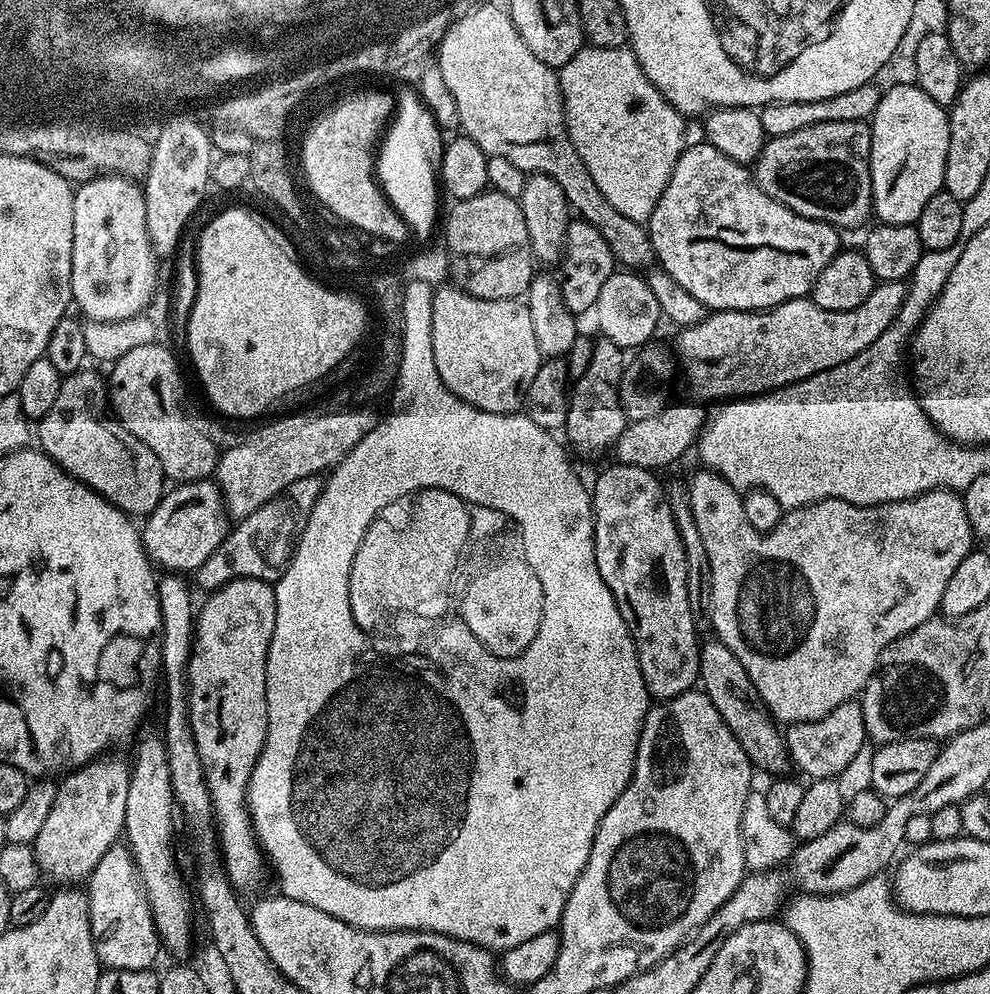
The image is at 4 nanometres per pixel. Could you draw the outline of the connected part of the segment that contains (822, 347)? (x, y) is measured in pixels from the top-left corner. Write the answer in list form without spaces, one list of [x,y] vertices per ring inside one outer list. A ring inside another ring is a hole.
[[[885,280],[877,283],[876,289],[870,298],[866,298],[866,302],[862,302],[862,306],[854,306],[854,310],[845,312],[822,310],[811,298],[787,300],[763,312],[713,311],[697,324],[675,333],[674,356],[679,371],[680,368],[684,371],[684,380],[689,390],[697,396],[693,396],[697,401],[727,402],[733,398],[761,396],[764,392],[772,392],[775,388],[785,388],[788,384],[810,378],[822,370],[830,370],[854,358],[854,354],[862,354],[862,350],[866,350],[866,346],[875,342],[878,334],[882,334],[882,330],[894,322],[907,293],[905,281]]]

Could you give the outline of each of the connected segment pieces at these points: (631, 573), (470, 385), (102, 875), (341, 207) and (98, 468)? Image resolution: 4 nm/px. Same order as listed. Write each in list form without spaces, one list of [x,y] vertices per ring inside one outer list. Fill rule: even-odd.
[[[609,464],[590,488],[598,574],[610,586],[610,594],[614,594],[614,602],[630,630],[649,697],[660,702],[672,700],[678,694],[693,691],[700,679],[701,641],[696,640],[698,620],[686,598],[686,554],[682,550],[682,538],[668,505],[665,485],[656,481],[657,473],[629,464]]]
[[[449,286],[449,288],[437,287],[432,294],[434,302],[434,318],[432,319],[432,341],[434,342],[434,366],[438,366],[438,374],[442,378],[442,382],[447,386],[448,391],[452,392],[459,400],[465,400],[470,406],[474,406],[478,410],[486,410],[490,414],[510,414],[511,412],[520,412],[522,405],[526,400],[525,389],[528,387],[529,376],[535,372],[541,359],[538,350],[538,341],[534,339],[534,325],[530,323],[530,310],[527,303],[521,302],[519,299],[514,300],[483,300],[482,298],[474,298],[469,292],[464,292],[461,288]],[[508,360],[524,360],[520,364],[520,368],[508,368]]]
[[[117,842],[106,850],[93,872],[87,876],[86,886],[90,930],[101,965],[114,970],[151,969],[156,955],[161,955],[162,945],[127,843]]]
[[[368,88],[365,92],[356,92],[353,96],[348,96],[345,100],[340,100],[336,105],[333,106],[329,112],[324,112],[316,121],[309,123],[307,129],[310,132],[308,136],[309,145],[306,150],[306,154],[309,155],[309,177],[310,182],[314,187],[325,196],[325,199],[332,203],[332,208],[337,208],[340,211],[340,216],[348,216],[348,221],[352,224],[361,224],[362,227],[367,230],[367,232],[380,232],[381,234],[387,234],[390,238],[402,238],[407,241],[409,239],[410,233],[408,230],[407,222],[402,219],[402,217],[396,212],[396,208],[391,202],[389,202],[388,197],[384,194],[384,189],[381,188],[379,179],[376,174],[376,158],[378,155],[378,145],[381,143],[382,137],[394,115],[394,96],[390,91],[383,92],[380,88]]]
[[[88,371],[73,372],[72,375],[61,379],[58,399],[34,428],[35,439],[36,436],[40,439],[39,451],[45,452],[63,472],[70,474],[75,480],[82,481],[98,495],[105,496],[121,512],[127,512],[129,517],[147,517],[149,512],[156,509],[166,491],[166,477],[162,466],[158,458],[154,458],[154,450],[138,442],[138,438],[134,438],[134,434],[130,434],[120,425],[119,420],[114,418],[110,411],[110,392],[106,387],[105,377]]]

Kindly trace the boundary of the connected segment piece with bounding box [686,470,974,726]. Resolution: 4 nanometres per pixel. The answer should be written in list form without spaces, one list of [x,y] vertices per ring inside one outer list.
[[[699,470],[693,474],[689,480],[686,480],[686,491],[688,494],[688,505],[694,514],[694,523],[698,526],[698,534],[702,534],[702,542],[706,545],[706,558],[710,558],[710,582],[712,583],[712,611],[710,613],[710,621],[712,620],[712,628],[715,639],[721,640],[726,646],[734,652],[735,657],[742,662],[746,668],[747,674],[750,676],[751,682],[757,687],[758,694],[761,695],[762,702],[768,708],[768,712],[772,720],[779,722],[781,725],[801,724],[802,722],[814,722],[818,718],[826,718],[826,714],[830,714],[830,710],[834,710],[838,706],[842,706],[842,702],[847,700],[855,700],[863,693],[868,679],[876,673],[876,667],[880,665],[880,655],[887,650],[893,642],[898,638],[905,636],[910,630],[914,630],[918,626],[922,626],[922,622],[933,619],[940,612],[940,603],[942,602],[942,590],[946,590],[946,582],[950,582],[954,570],[958,570],[958,565],[962,563],[962,558],[966,558],[968,552],[973,551],[974,537],[972,535],[972,527],[970,526],[970,518],[966,518],[966,506],[964,505],[963,495],[959,491],[952,491],[949,488],[932,489],[929,492],[921,494],[921,496],[912,497],[909,500],[899,500],[898,502],[890,502],[889,504],[851,504],[850,502],[842,502],[841,500],[819,500],[813,504],[808,504],[804,508],[794,508],[785,511],[784,517],[778,522],[778,526],[774,526],[768,532],[760,532],[754,526],[750,526],[750,522],[746,519],[746,510],[744,509],[743,495],[734,486],[730,486],[730,482],[726,482],[716,472],[707,470]]]

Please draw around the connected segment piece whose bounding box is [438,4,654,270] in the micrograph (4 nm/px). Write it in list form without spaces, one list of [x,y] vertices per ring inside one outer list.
[[[484,4],[464,17],[461,15],[440,38],[438,63],[450,94],[454,94],[463,135],[470,137],[488,157],[501,156],[514,162],[514,166],[526,174],[546,174],[554,178],[554,182],[562,186],[562,194],[566,194],[571,211],[579,219],[590,222],[590,226],[594,226],[594,230],[606,238],[617,265],[628,270],[647,269],[647,264],[654,260],[652,239],[648,237],[647,227],[626,218],[626,214],[618,214],[618,210],[614,210],[614,206],[602,198],[602,190],[598,190],[594,178],[590,178],[586,162],[578,158],[578,150],[574,150],[574,142],[564,123],[564,99],[560,93],[559,75],[546,62],[530,54],[530,46],[522,42],[511,15],[503,7],[500,8]]]

